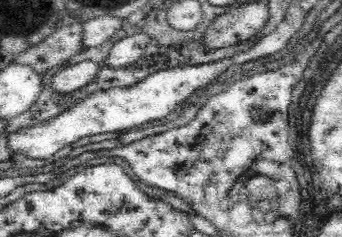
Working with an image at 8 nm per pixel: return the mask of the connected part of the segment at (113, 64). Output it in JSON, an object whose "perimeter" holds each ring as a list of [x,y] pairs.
{"perimeter":[[[143,32],[122,38],[112,44],[105,63],[111,70],[125,68],[143,56],[147,44],[149,44],[149,36]]]}

